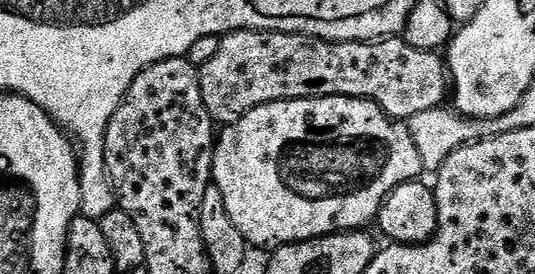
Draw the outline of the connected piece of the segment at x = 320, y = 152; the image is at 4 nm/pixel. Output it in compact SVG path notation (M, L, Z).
M333 95L332 98L298 98L288 102L270 102L253 108L248 114L242 114L236 122L224 125L218 131L211 151L211 176L213 185L221 190L221 200L225 200L225 212L233 220L233 228L241 232L244 243L251 246L288 246L291 242L304 242L310 238L323 238L327 234L359 232L376 221L380 207L401 184L416 181L420 177L422 166L416 148L411 143L406 129L398 121L384 114L379 106L363 98L346 98Z

